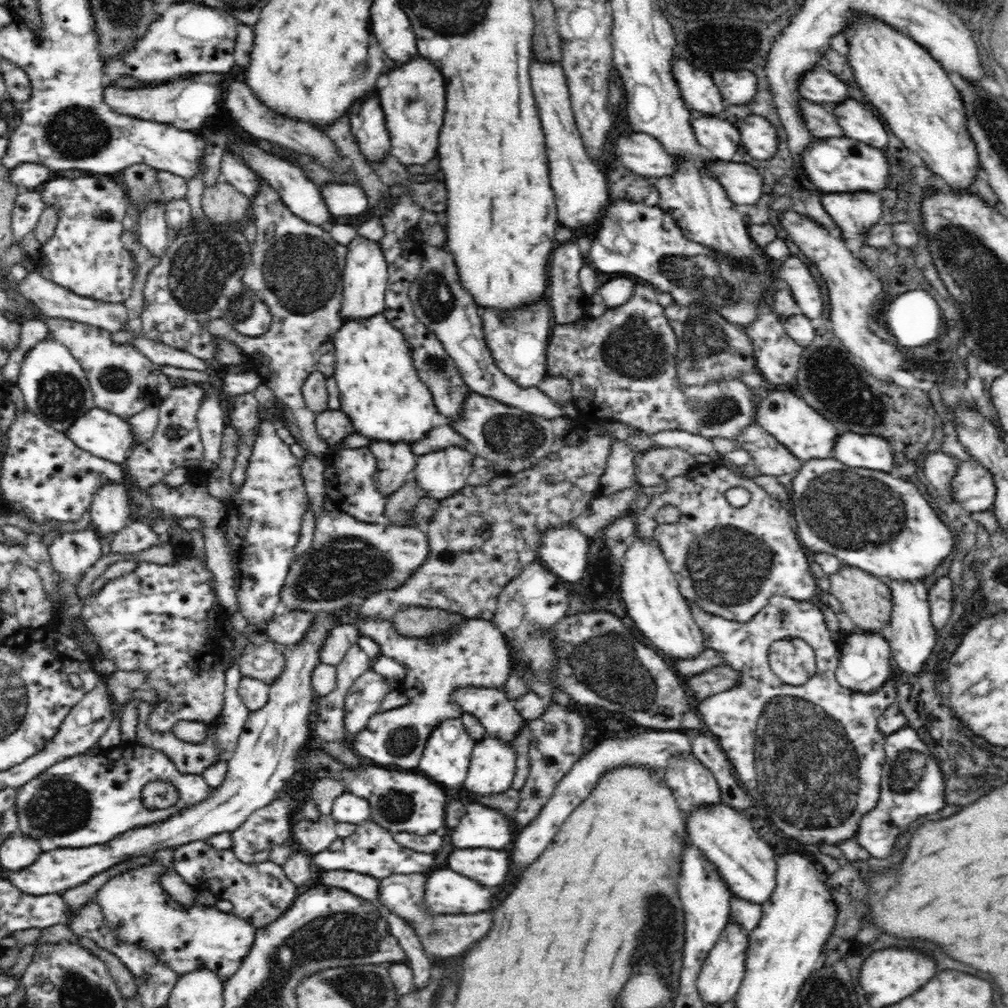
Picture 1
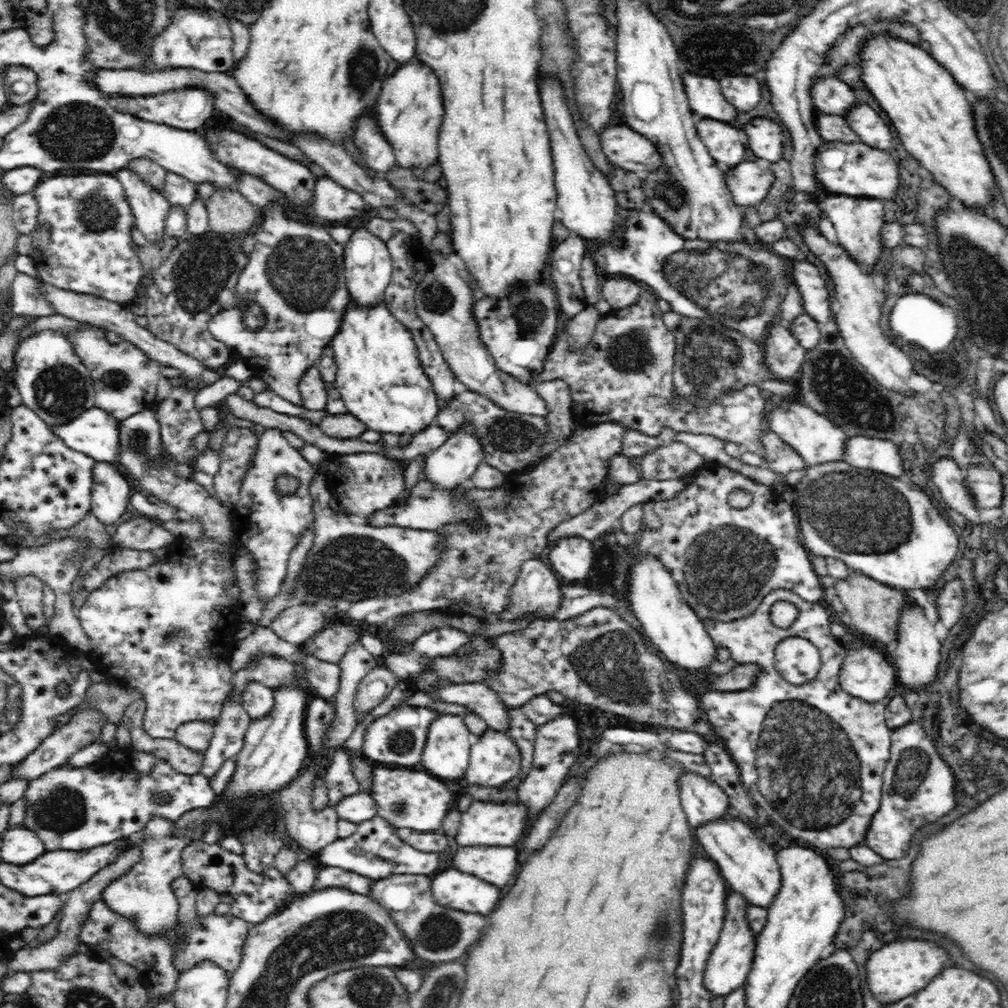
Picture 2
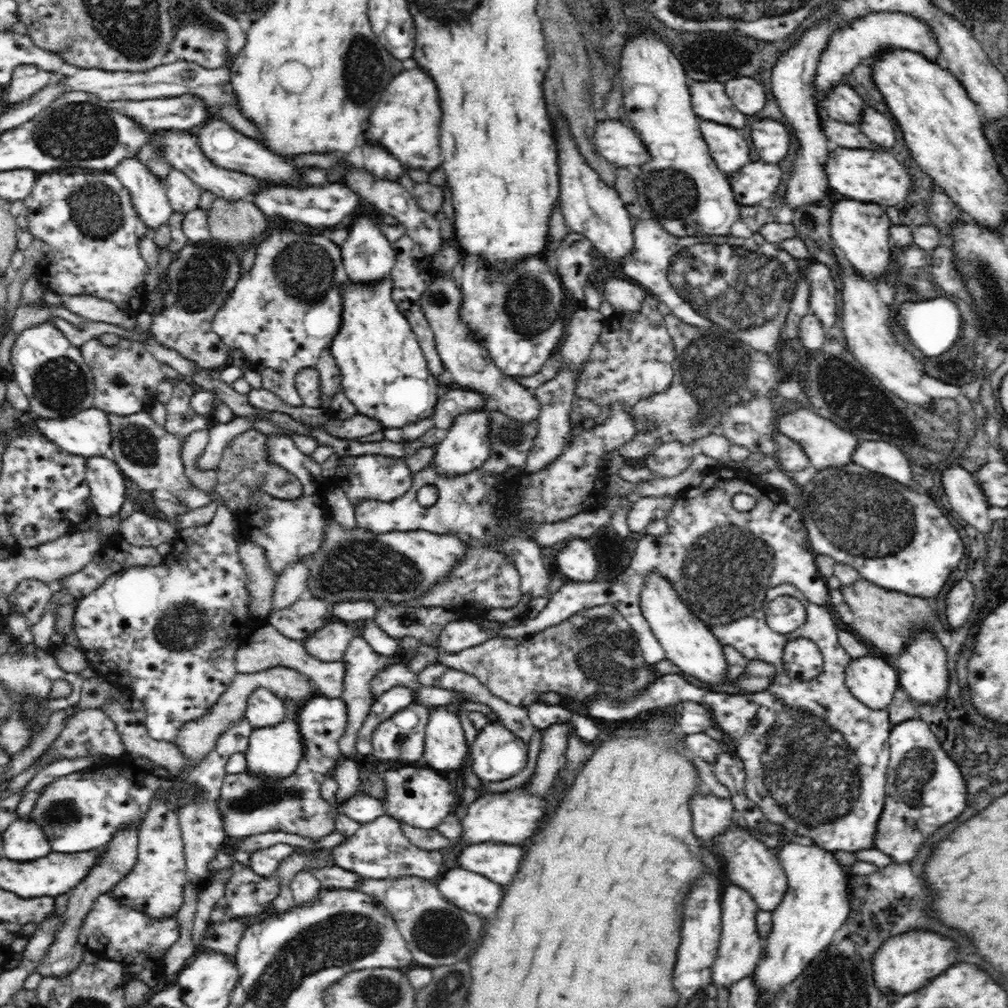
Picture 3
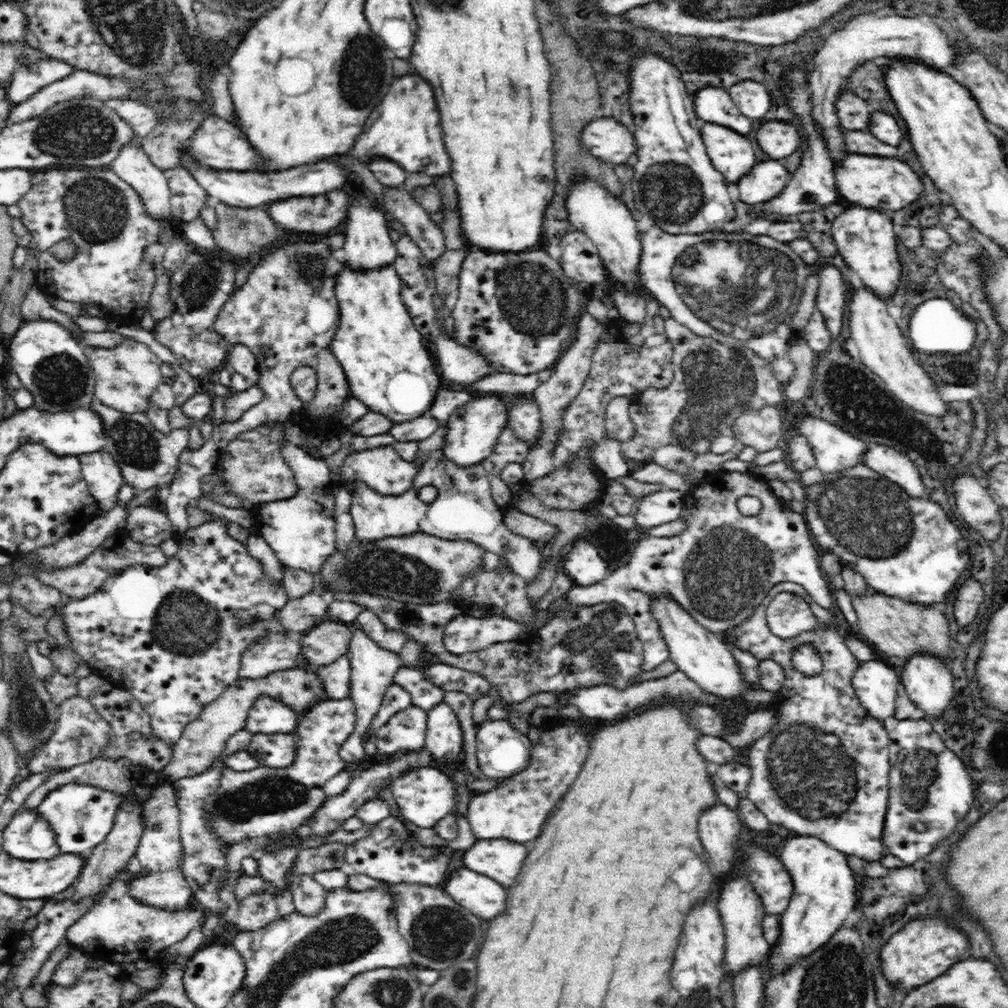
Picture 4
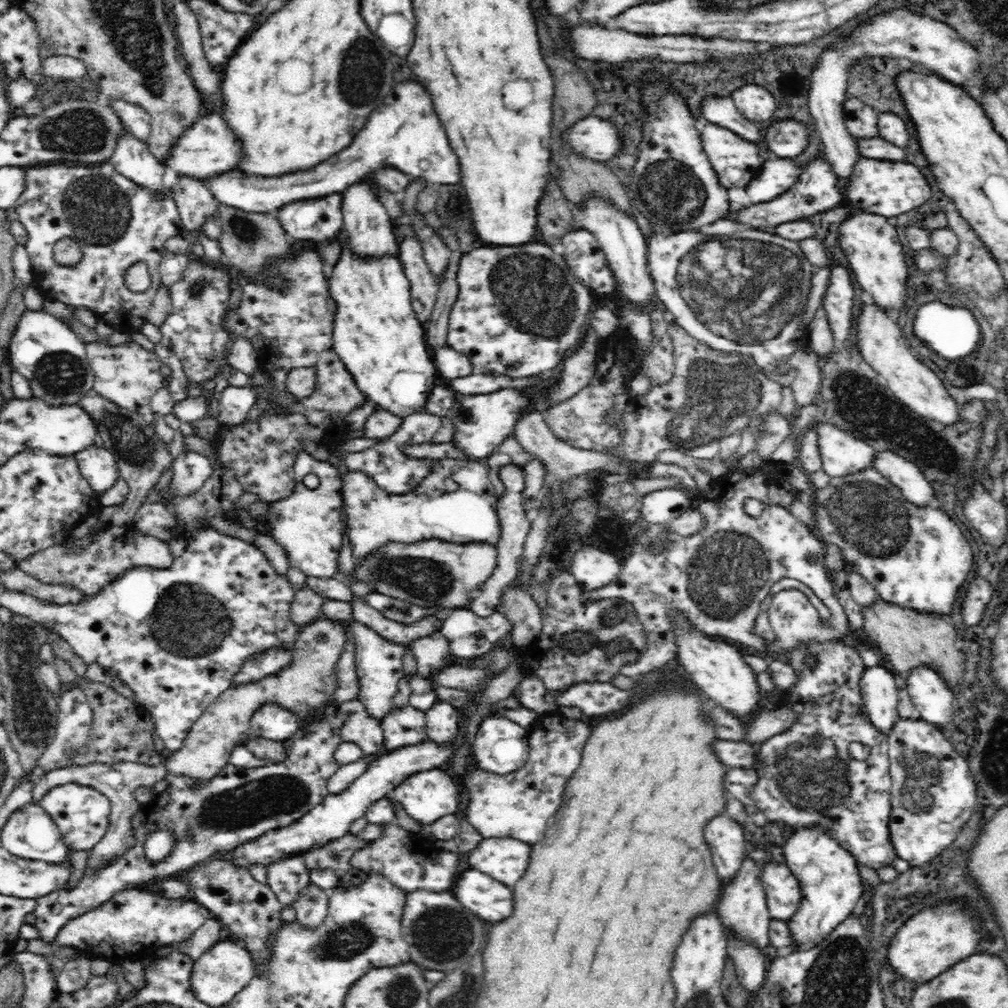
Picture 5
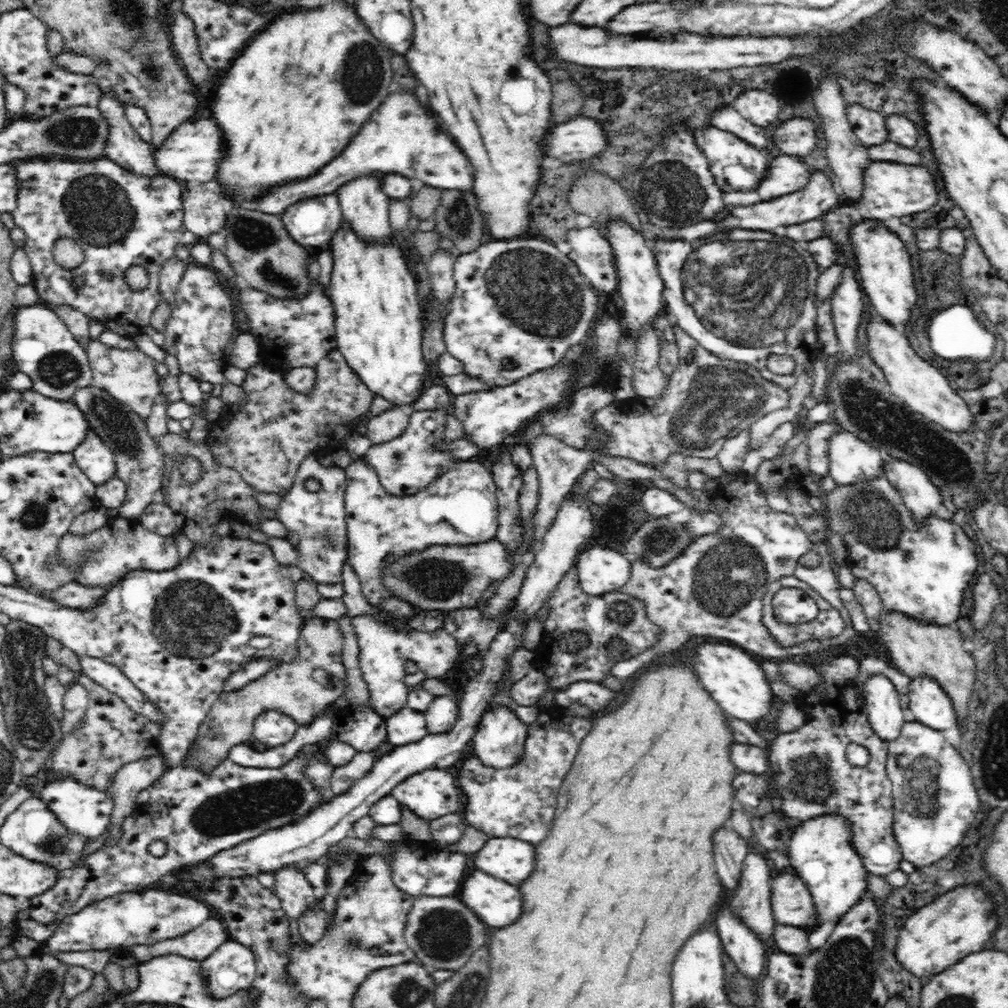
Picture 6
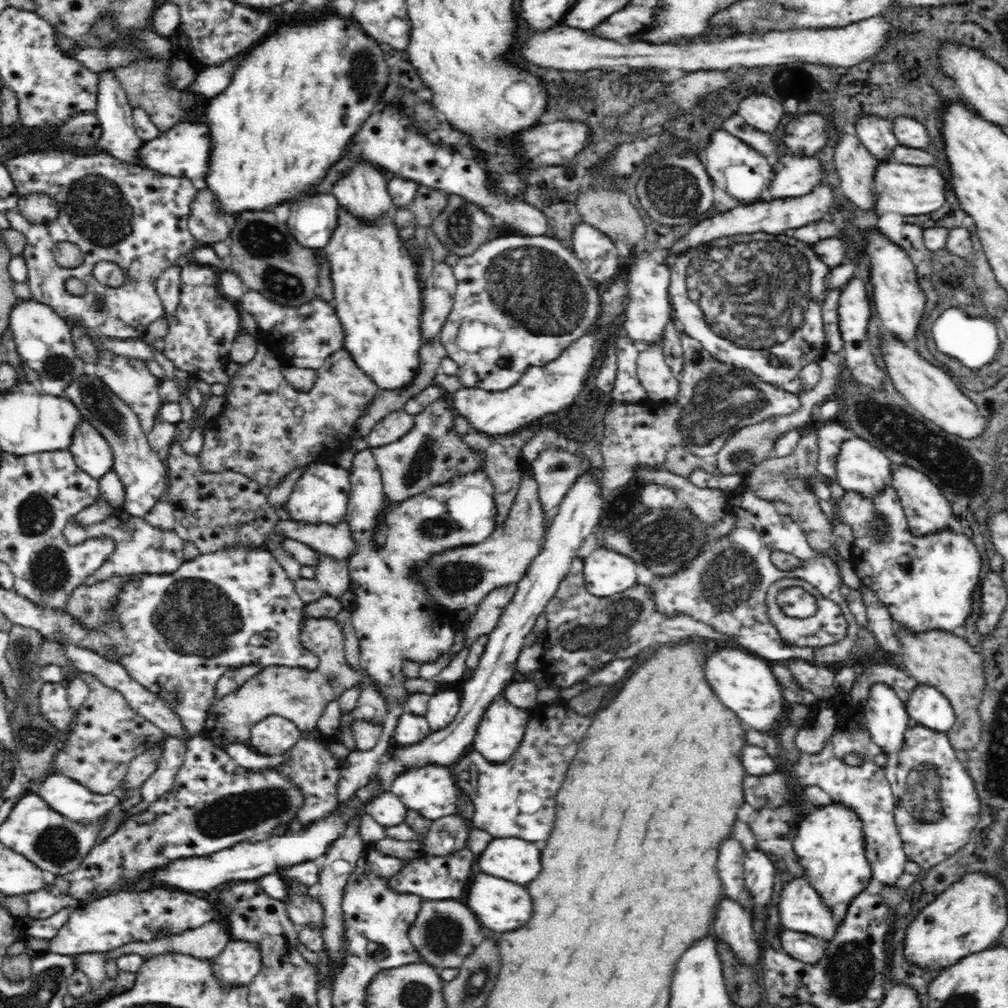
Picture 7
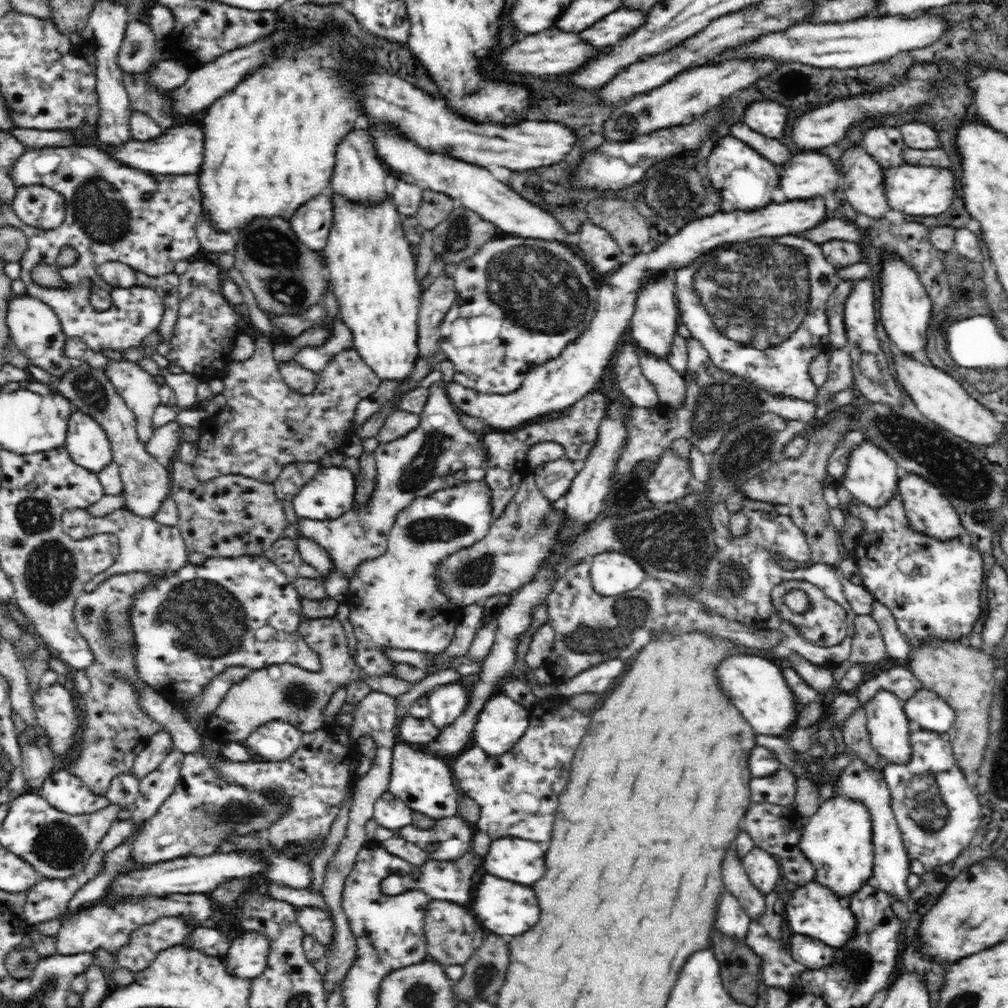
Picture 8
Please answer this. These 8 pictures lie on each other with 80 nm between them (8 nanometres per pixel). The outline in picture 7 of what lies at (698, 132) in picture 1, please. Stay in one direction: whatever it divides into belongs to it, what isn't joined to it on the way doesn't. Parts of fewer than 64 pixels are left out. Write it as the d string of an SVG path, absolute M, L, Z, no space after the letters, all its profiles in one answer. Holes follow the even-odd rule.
M716 130L710 136L710 142L704 150L704 162L714 184L730 196L734 196L736 200L740 200L740 204L758 202L760 194L770 187L770 182L774 178L772 165L768 164L768 160L760 152L754 152L748 144L724 130Z

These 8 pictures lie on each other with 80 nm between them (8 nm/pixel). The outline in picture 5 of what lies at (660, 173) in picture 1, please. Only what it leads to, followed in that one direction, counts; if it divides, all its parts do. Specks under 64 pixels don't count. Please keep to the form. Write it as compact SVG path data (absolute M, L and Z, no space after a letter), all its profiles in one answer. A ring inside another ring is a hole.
M590 115L576 121L564 140L578 155L602 164L616 158L623 150L623 140L617 126L608 119Z

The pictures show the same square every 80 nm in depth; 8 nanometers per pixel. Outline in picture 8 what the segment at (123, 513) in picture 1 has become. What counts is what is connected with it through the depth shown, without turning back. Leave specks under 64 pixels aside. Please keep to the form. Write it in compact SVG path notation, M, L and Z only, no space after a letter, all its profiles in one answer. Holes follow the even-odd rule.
M78 410L67 420L64 446L76 464L93 473L102 472L113 462L111 444L101 424Z

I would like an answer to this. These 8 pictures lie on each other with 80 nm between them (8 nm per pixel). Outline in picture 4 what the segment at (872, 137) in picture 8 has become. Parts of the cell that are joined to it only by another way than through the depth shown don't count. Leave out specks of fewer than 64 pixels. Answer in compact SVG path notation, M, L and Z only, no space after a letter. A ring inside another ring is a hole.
M843 91L834 105L838 121L847 131L867 131L873 106L851 91Z

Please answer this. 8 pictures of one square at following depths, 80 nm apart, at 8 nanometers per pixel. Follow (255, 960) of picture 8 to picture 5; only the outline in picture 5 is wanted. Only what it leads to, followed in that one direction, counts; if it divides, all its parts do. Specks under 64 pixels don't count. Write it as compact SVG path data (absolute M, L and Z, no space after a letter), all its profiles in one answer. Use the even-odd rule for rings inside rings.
M220 941L193 960L190 987L194 996L210 1007L227 1005L253 979L254 967L249 950L235 941Z

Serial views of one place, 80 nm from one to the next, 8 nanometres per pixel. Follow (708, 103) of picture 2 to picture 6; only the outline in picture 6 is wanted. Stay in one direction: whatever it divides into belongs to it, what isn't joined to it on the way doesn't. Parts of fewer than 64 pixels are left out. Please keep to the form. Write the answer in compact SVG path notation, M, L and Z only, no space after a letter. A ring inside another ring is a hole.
M733 104L726 105L726 108L718 108L716 112L710 114L712 125L722 131L732 132L735 136L742 138L747 144L752 144L756 148L764 148L771 145L771 139L758 126L750 124L749 120L740 115L734 108ZM768 136L768 138L766 138Z

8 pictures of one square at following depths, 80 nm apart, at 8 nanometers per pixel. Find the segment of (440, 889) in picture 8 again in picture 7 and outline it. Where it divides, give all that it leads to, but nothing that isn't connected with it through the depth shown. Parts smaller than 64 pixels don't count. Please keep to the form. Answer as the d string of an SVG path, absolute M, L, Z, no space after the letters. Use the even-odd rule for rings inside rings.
M464 847L446 856L432 856L425 851L418 858L402 860L400 871L392 876L389 885L400 893L414 893L428 900L459 900L466 894L466 886L472 874L472 864L476 856Z

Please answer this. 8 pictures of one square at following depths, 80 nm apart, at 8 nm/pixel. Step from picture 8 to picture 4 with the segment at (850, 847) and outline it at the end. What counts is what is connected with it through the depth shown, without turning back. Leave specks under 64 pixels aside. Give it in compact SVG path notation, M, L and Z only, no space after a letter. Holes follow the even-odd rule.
M812 834L806 838L792 836L792 840L786 840L778 850L777 857L789 872L794 888L789 906L784 914L778 915L778 940L771 946L761 965L766 981L771 974L790 969L799 958L826 945L842 926L846 915L852 912L858 898L855 873L848 866L844 854L830 847L821 838L813 837Z

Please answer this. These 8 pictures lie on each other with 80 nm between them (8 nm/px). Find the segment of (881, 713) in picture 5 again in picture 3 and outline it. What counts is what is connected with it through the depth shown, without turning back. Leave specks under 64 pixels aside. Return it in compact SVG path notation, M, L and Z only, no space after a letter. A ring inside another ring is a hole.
M865 653L860 658L851 658L846 668L845 686L860 702L874 710L885 710L900 688L897 671L884 659Z

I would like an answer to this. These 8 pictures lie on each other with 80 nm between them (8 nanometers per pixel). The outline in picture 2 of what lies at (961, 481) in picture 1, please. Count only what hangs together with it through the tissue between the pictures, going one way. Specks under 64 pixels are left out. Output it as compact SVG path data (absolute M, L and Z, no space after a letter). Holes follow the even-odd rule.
M992 463L969 464L966 469L962 470L964 470L962 472L962 475L964 475L964 485L966 485L966 489L968 489L976 509L996 508L1004 501L1004 485L1002 480L1000 480L1001 475Z

